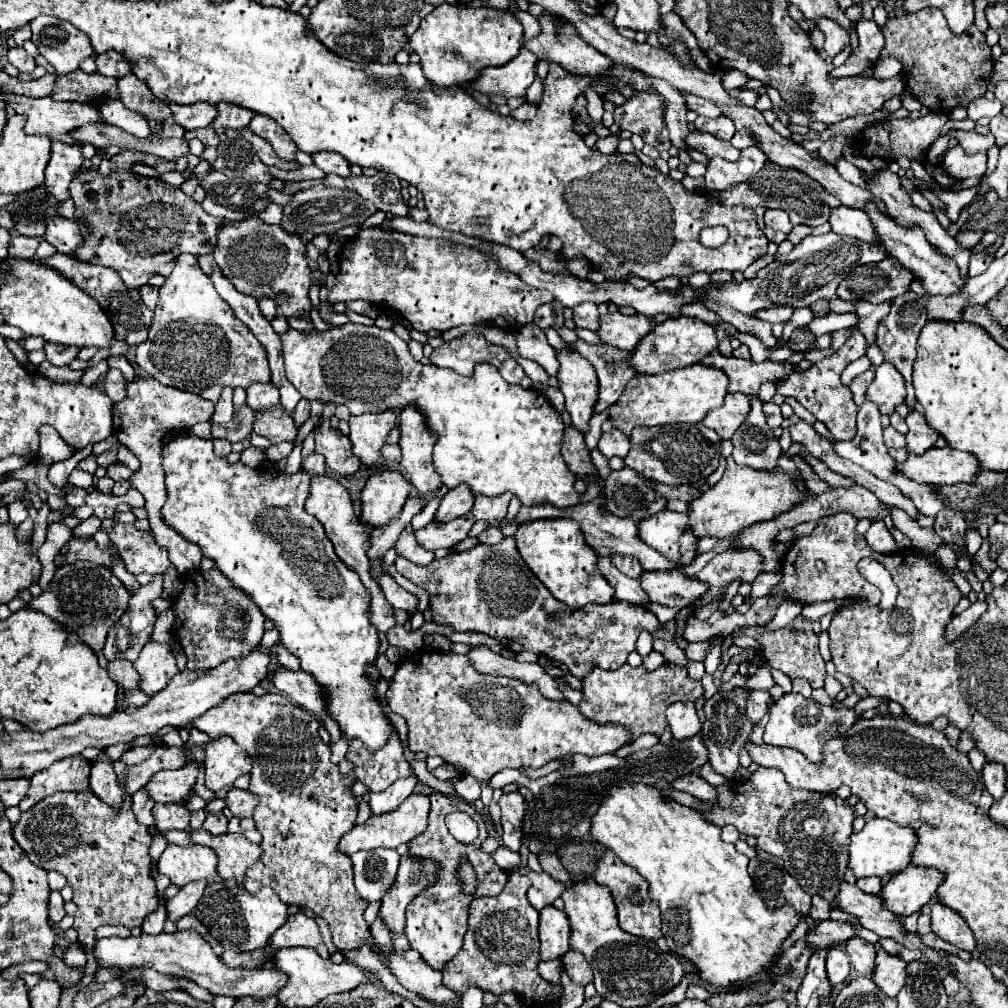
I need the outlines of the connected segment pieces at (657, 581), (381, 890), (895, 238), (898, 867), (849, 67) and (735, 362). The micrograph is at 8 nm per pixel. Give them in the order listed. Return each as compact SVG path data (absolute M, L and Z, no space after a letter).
M680 569L670 571L646 571L642 573L642 589L650 595L652 603L660 603L666 607L684 607L694 605L702 593L706 593L706 585L694 577L686 577Z
M372 849L372 851L358 851L352 855L354 863L354 883L358 893L368 901L380 899L390 885L394 883L400 855L396 849Z
M868 203L864 211L870 215L870 219L872 219L874 227L876 227L876 233L878 233L882 245L884 245L884 247L892 253L892 257L896 257L906 269L910 269L914 275L918 275L918 277L922 279L924 289L926 289L928 295L952 295L952 293L956 293L956 291L960 291L960 289L964 287L966 277L960 277L956 263L954 263L952 259L944 257L938 249L934 249L934 247L926 241L922 229L916 229L916 227L914 227L914 229L906 229L906 227L898 225L896 221L892 221L892 217L882 215L882 213L876 209L874 203Z
M872 819L864 825L862 831L852 833L848 867L856 877L896 875L896 873L900 873L902 869L906 869L910 865L910 857L914 853L916 843L918 843L918 837L916 837L914 829L894 825L888 819Z
M862 19L856 27L860 43L858 49L854 51L854 57L848 57L844 65L836 67L830 77L848 77L848 75L860 75L866 69L870 69L874 65L874 61L880 57L882 49L884 49L884 35L880 31L880 27L874 21L866 21Z
M716 349L714 353L708 353L704 361L700 361L706 367L718 367L726 373L730 385L728 393L758 393L760 385L764 381L778 383L786 379L792 371L794 365L790 363L772 363L772 361L762 361L762 363L750 363L748 359L736 359L736 357L724 357Z

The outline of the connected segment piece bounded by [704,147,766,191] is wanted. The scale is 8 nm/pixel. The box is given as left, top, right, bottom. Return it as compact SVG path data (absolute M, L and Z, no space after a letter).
M758 147L744 149L740 159L734 163L722 161L720 157L708 159L706 175L704 175L706 191L724 191L736 183L750 179L756 171L762 169L764 161L766 161L766 155Z

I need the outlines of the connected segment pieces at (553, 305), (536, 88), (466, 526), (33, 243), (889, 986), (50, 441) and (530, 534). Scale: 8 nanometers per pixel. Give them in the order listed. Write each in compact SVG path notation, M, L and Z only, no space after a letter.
M550 301L550 303L544 303L542 307L536 309L536 315L534 315L534 323L540 327L540 329L546 329L546 327L562 327L564 325L564 315L562 315L564 307L558 303L558 301Z
M536 79L530 89L526 89L526 103L538 103L542 99L542 79Z
M456 517L446 525L438 525L436 521L432 521L416 531L416 539L424 549L430 551L436 551L440 547L454 547L456 543L468 537L472 525L474 525L472 517Z
M14 237L10 241L10 255L14 257L20 257L20 259L34 259L34 253L40 245L40 239L38 237Z
M880 949L872 979L888 997L896 997L906 983L906 963L900 957L892 957Z
M40 427L40 449L38 449L38 461L52 465L64 459L70 459L74 455L74 449L62 441L58 431L54 427Z
M538 519L526 521L518 527L516 545L532 569L532 573L550 589L550 593L566 603L572 611L582 609L588 603L610 603L614 599L614 589L598 573L598 555L590 549L582 537L582 531L574 519Z

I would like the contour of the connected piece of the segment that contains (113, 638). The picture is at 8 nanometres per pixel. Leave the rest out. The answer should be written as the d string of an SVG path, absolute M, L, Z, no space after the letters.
M154 577L148 585L140 587L130 597L130 609L110 627L104 643L104 657L112 661L114 657L136 661L142 647L148 643L154 629L156 611L152 601L162 595L162 577Z

